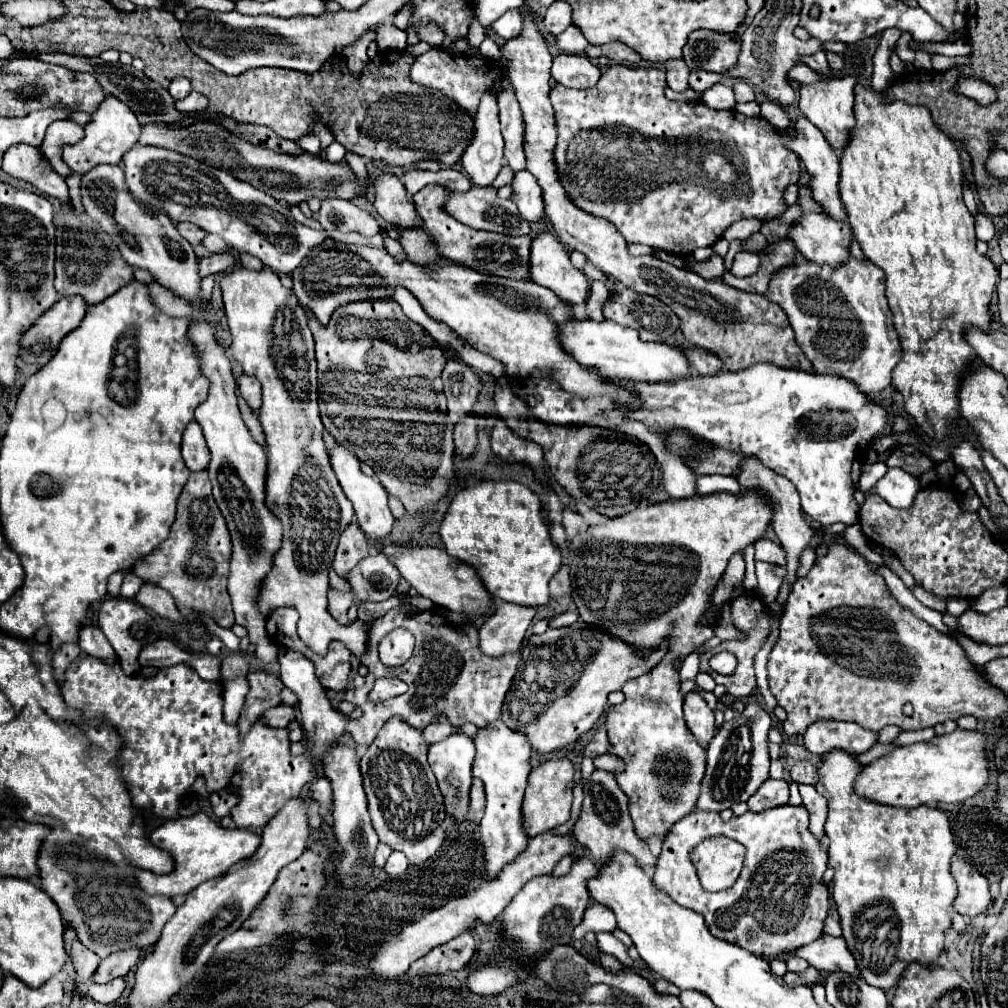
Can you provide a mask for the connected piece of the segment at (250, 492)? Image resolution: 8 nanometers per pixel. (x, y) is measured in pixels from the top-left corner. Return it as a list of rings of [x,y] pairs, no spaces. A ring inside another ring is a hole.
[[[191,320],[187,336],[199,352],[201,374],[211,382],[205,402],[195,408],[195,420],[201,424],[211,452],[211,462],[207,470],[213,484],[213,496],[233,536],[229,594],[233,600],[235,620],[237,624],[247,628],[247,638],[255,646],[255,658],[261,664],[271,666],[279,662],[279,650],[265,632],[265,616],[261,616],[257,608],[253,608],[253,592],[257,592],[261,576],[269,572],[273,548],[281,544],[281,524],[277,524],[277,520],[273,520],[273,516],[269,516],[269,510],[265,508],[265,450],[253,440],[249,428],[241,418],[237,406],[237,380],[231,370],[231,358],[217,340],[217,328],[209,320]]]

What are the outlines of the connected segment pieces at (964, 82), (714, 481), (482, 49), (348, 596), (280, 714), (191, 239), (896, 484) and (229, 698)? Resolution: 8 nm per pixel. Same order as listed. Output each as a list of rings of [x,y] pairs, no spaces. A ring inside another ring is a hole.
[[[961,78],[957,82],[957,90],[967,94],[967,98],[973,98],[977,100],[979,104],[989,104],[995,100],[995,92],[993,92],[993,86],[991,84],[985,84],[981,80],[973,80],[973,78]]]
[[[703,474],[697,480],[697,492],[699,494],[715,494],[715,492],[731,492],[739,494],[741,486],[733,476],[723,476],[723,474]]]
[[[485,37],[479,46],[479,53],[484,58],[493,58],[493,60],[499,60],[499,56],[501,56],[499,46],[488,37]]]
[[[329,588],[327,610],[340,624],[349,624],[347,611],[354,601],[352,591],[339,592]]]
[[[279,704],[279,706],[267,708],[265,714],[261,714],[259,720],[265,720],[265,724],[271,726],[271,728],[285,728],[291,718],[295,718],[293,708],[285,706],[285,704]]]
[[[179,222],[179,224],[177,224],[177,230],[179,230],[179,234],[181,234],[189,244],[193,244],[193,246],[201,244],[201,240],[205,238],[205,232],[203,232],[199,226],[191,224],[191,222]]]
[[[889,468],[887,474],[871,488],[871,492],[877,492],[893,508],[911,508],[919,490],[919,478],[901,468]]]
[[[235,678],[235,680],[225,680],[223,682],[223,718],[227,724],[237,724],[245,696],[249,692],[249,682],[245,678]]]

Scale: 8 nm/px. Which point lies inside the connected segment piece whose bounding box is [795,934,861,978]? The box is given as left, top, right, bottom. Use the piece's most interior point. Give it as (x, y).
(829, 954)

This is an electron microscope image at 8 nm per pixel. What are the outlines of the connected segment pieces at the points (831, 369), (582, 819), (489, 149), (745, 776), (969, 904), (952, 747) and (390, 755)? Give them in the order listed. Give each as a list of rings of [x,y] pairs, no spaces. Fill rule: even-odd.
[[[851,256],[841,268],[829,268],[813,262],[785,266],[771,278],[767,296],[781,304],[787,312],[795,340],[811,360],[815,372],[849,378],[857,382],[865,394],[879,392],[891,384],[891,372],[901,362],[901,344],[893,328],[891,308],[885,300],[885,276],[875,264],[859,262]]]
[[[595,770],[591,774],[591,778],[585,782],[585,800],[583,800],[583,808],[579,814],[579,820],[573,826],[575,836],[579,836],[577,840],[581,840],[581,844],[587,846],[589,850],[589,858],[595,864],[605,864],[609,860],[613,860],[617,850],[623,850],[627,854],[631,854],[639,866],[645,864],[655,864],[655,856],[651,854],[649,846],[645,840],[641,840],[633,828],[633,820],[629,816],[629,802],[625,792],[619,788],[617,780],[613,774],[603,772],[603,770]]]
[[[483,96],[475,116],[473,138],[463,152],[463,168],[475,186],[491,186],[501,170],[503,136],[499,132],[497,100]]]
[[[749,702],[741,714],[719,728],[707,748],[707,770],[701,780],[695,810],[721,812],[737,802],[749,800],[749,796],[757,792],[757,788],[769,778],[769,730],[771,716],[755,702]]]
[[[953,856],[951,858],[951,874],[957,882],[957,898],[953,902],[953,908],[969,918],[975,918],[977,914],[985,912],[993,898],[989,894],[989,882],[987,878],[969,862],[965,862],[963,858]]]
[[[955,728],[951,734],[935,736],[933,740],[901,746],[893,750],[891,754],[867,764],[861,772],[861,776],[855,782],[857,794],[863,794],[867,800],[887,804],[887,806],[901,806],[901,808],[913,808],[919,804],[957,804],[963,802],[975,794],[979,794],[989,782],[989,758],[987,758],[987,736],[977,730],[961,730]]]
[[[389,720],[363,754],[361,776],[369,800],[371,822],[379,840],[393,850],[405,852],[411,864],[421,864],[431,858],[445,838],[445,808],[437,780],[427,764],[427,744],[421,732],[409,728],[403,720]]]

